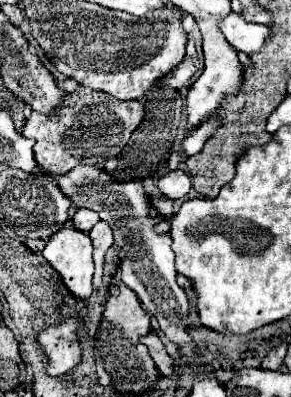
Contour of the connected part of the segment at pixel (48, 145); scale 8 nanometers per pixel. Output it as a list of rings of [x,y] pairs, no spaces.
[[[77,87],[59,103],[59,111],[51,115],[31,113],[25,121],[23,135],[37,141],[33,151],[43,171],[65,175],[75,165],[103,165],[103,161],[115,157],[125,147],[131,133],[141,125],[143,115],[141,101],[119,101],[107,97],[107,93]]]

